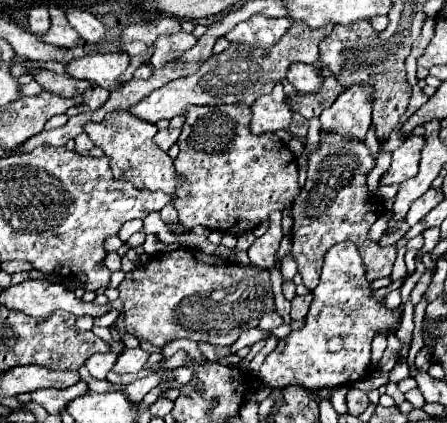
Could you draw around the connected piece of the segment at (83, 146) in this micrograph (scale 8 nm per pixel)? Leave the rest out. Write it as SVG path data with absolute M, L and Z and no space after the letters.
M84 132L84 134L80 134L80 136L76 136L74 138L74 142L76 142L76 152L80 152L80 154L90 154L90 150L94 148L94 142L88 138L88 134Z

